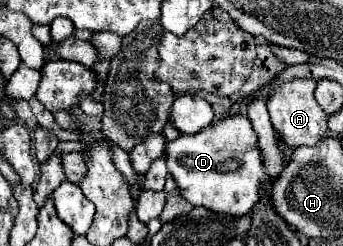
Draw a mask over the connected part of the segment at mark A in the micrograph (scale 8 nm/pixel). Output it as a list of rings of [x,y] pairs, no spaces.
[[[299,78],[299,80],[291,80],[289,84],[283,84],[267,100],[267,110],[269,110],[269,116],[271,116],[271,124],[273,124],[275,132],[279,134],[279,138],[285,144],[289,144],[291,148],[297,148],[297,146],[303,146],[303,144],[313,146],[327,134],[327,114],[317,104],[317,100],[313,96],[313,90],[315,90],[315,80]]]

